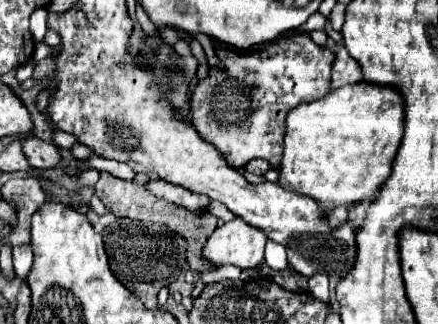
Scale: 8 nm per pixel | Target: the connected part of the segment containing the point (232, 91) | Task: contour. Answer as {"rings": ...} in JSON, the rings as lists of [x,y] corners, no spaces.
{"rings":[[[297,33],[293,37],[281,37],[273,43],[263,45],[263,49],[255,53],[237,53],[233,49],[219,49],[217,59],[225,63],[225,67],[211,67],[209,75],[201,79],[191,95],[191,121],[193,127],[197,127],[197,133],[201,139],[211,143],[221,155],[225,155],[225,161],[233,169],[245,167],[251,159],[265,159],[271,163],[271,167],[281,165],[283,157],[283,135],[285,135],[285,117],[287,113],[301,105],[311,103],[321,97],[325,97],[331,87],[331,67],[333,67],[333,53],[327,47],[319,47],[311,41],[307,33]]]}

